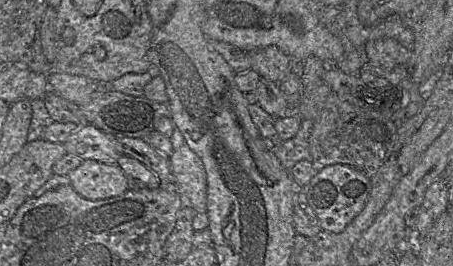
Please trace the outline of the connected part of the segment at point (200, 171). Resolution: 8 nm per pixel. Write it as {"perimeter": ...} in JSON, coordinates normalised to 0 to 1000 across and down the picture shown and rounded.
{"perimeter":[[[413,541],[386,556],[373,590],[386,711],[400,733],[406,771],[424,778],[435,801],[457,789],[457,669],[442,590]]]}

